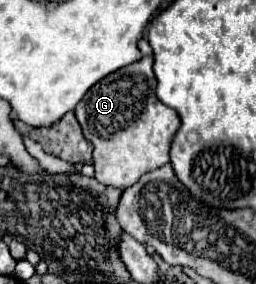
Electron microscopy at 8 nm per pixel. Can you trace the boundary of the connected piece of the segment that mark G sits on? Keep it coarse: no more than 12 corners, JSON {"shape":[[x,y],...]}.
{"shape":[[152,64],[96,82],[76,106],[94,178],[128,188],[170,162],[180,118]]}

